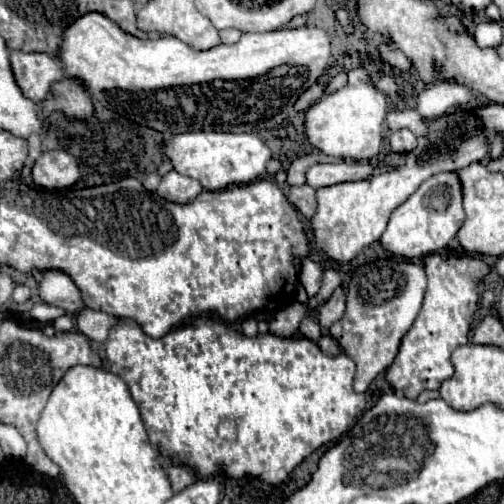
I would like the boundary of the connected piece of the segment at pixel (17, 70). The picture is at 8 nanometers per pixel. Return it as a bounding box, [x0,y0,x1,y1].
[10,52,66,102]

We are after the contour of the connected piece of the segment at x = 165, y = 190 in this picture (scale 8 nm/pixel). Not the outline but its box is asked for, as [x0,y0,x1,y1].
[158,170,202,204]

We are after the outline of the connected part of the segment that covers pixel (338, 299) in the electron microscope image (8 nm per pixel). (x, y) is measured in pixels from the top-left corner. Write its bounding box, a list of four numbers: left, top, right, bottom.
[318,288,346,328]

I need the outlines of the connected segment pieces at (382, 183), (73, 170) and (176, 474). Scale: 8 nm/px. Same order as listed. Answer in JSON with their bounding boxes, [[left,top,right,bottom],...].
[[312,108,486,262],[32,150,82,188],[164,466,196,492]]

